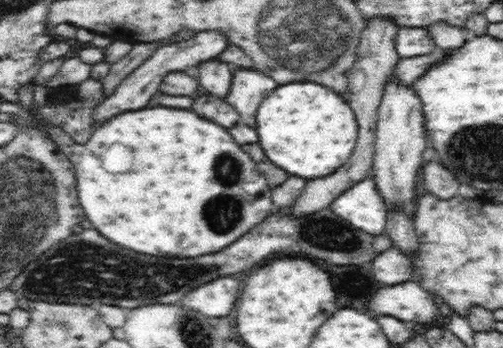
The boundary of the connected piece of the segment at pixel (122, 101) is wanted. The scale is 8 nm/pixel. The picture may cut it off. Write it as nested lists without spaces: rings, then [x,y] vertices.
[[[217,30],[213,32],[201,32],[189,40],[181,41],[179,43],[171,43],[171,46],[161,46],[147,58],[143,64],[137,67],[131,74],[126,76],[121,83],[116,87],[111,96],[107,97],[97,108],[93,111],[93,118],[95,118],[96,126],[101,126],[105,121],[108,121],[115,115],[145,108],[145,104],[155,96],[159,84],[163,82],[163,76],[167,72],[183,72],[189,66],[195,66],[197,62],[209,60],[209,58],[216,58],[228,46],[228,39],[225,34],[218,33]]]

